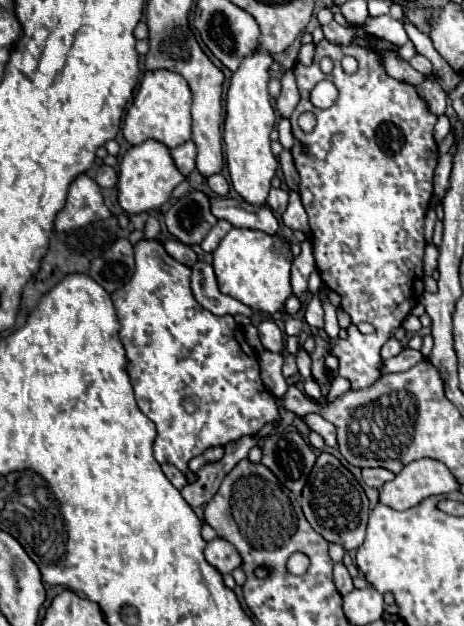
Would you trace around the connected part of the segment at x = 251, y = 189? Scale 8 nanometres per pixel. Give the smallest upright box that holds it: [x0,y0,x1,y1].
[224,51,278,205]

